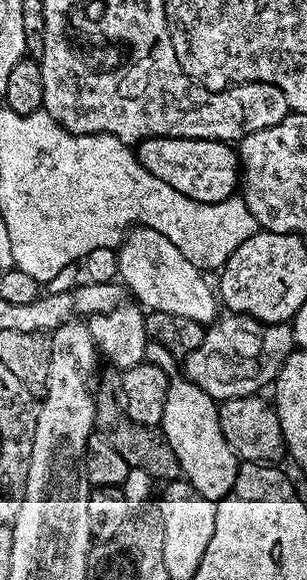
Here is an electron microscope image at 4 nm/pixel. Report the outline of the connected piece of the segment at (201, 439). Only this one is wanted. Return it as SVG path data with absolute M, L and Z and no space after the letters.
M148 341L144 357L147 363L156 363L170 377L160 431L170 443L174 456L178 458L181 475L196 493L216 503L232 492L240 465L239 457L222 434L219 403L179 374L177 357L170 354L164 346Z

